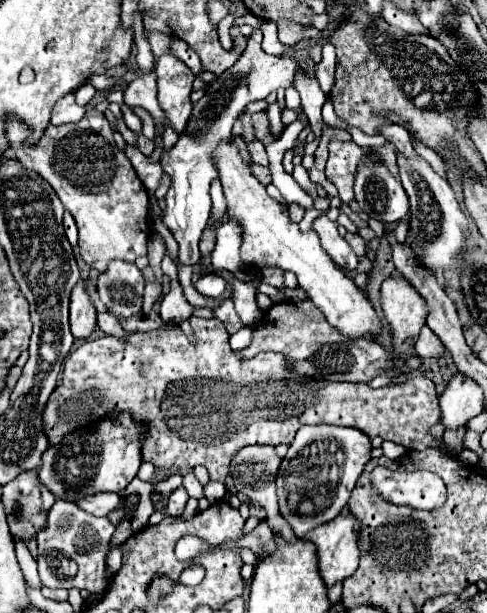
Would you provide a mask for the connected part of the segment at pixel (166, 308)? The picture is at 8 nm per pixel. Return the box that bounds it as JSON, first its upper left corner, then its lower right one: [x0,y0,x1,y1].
[159,255,191,323]

